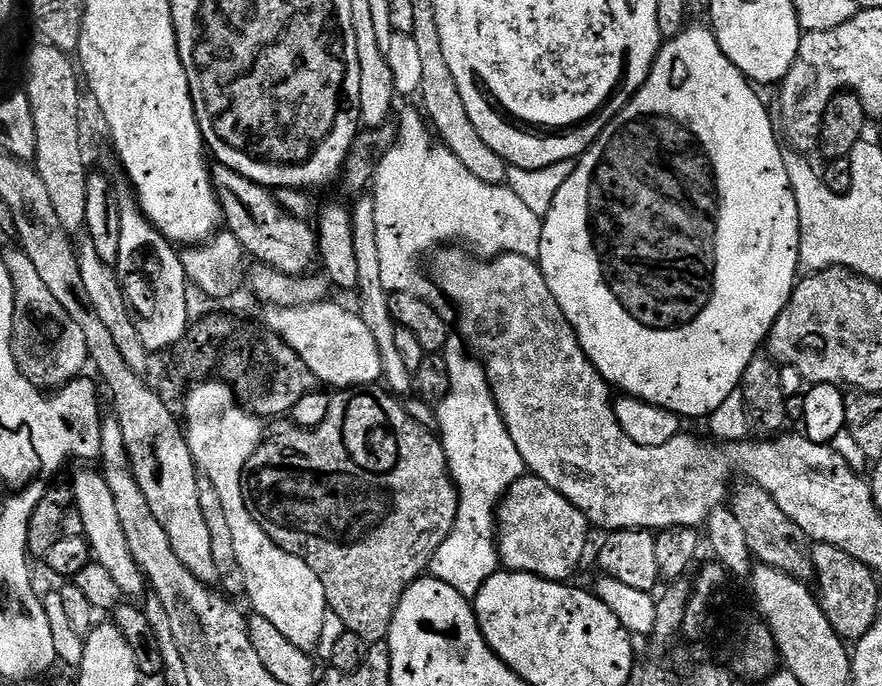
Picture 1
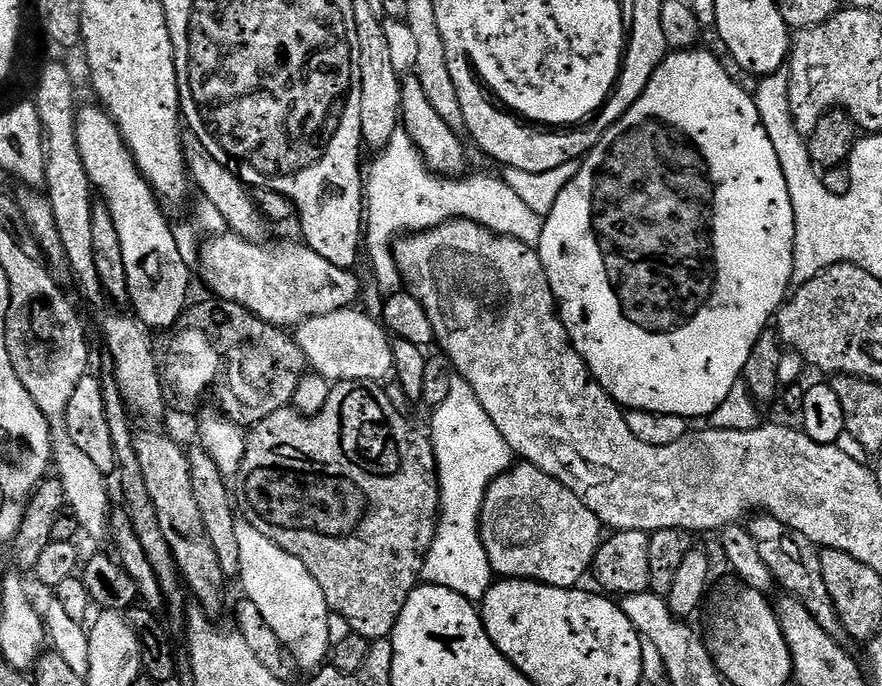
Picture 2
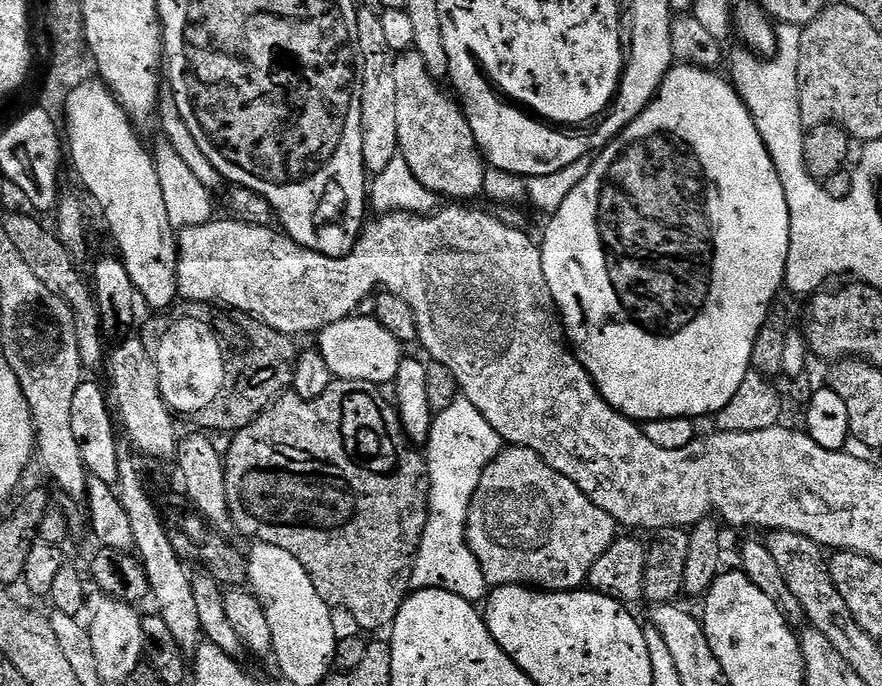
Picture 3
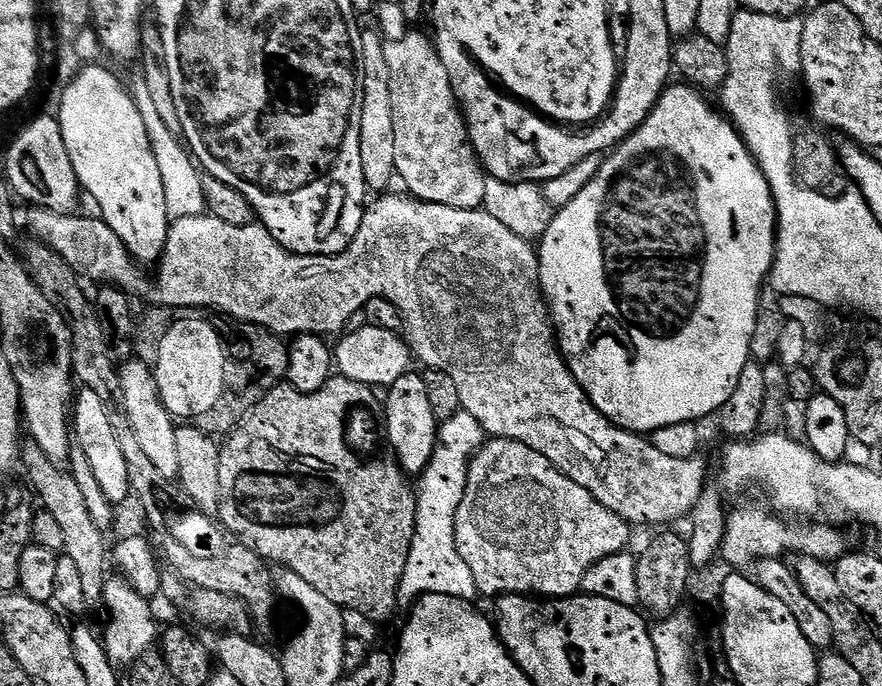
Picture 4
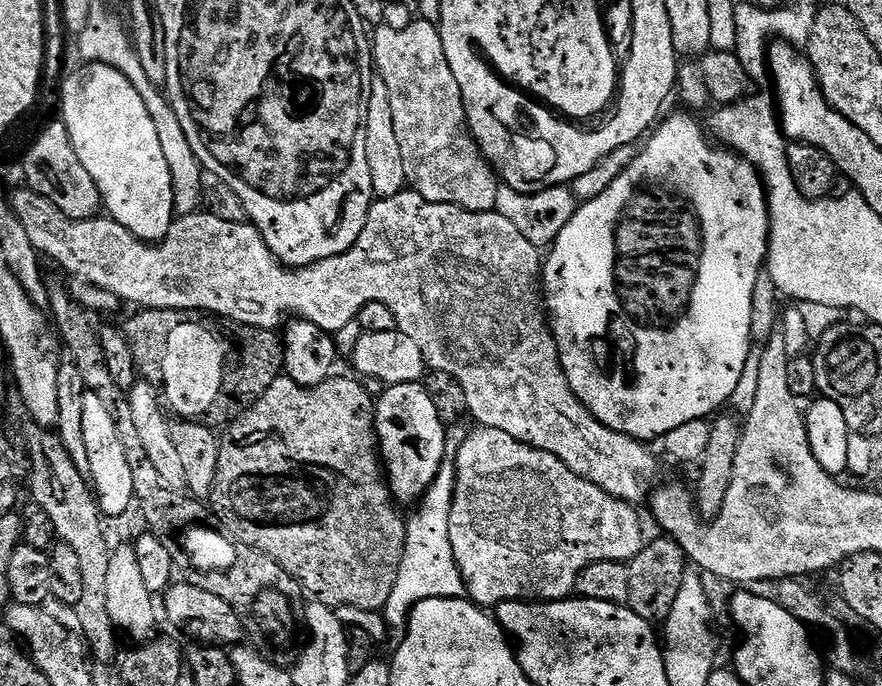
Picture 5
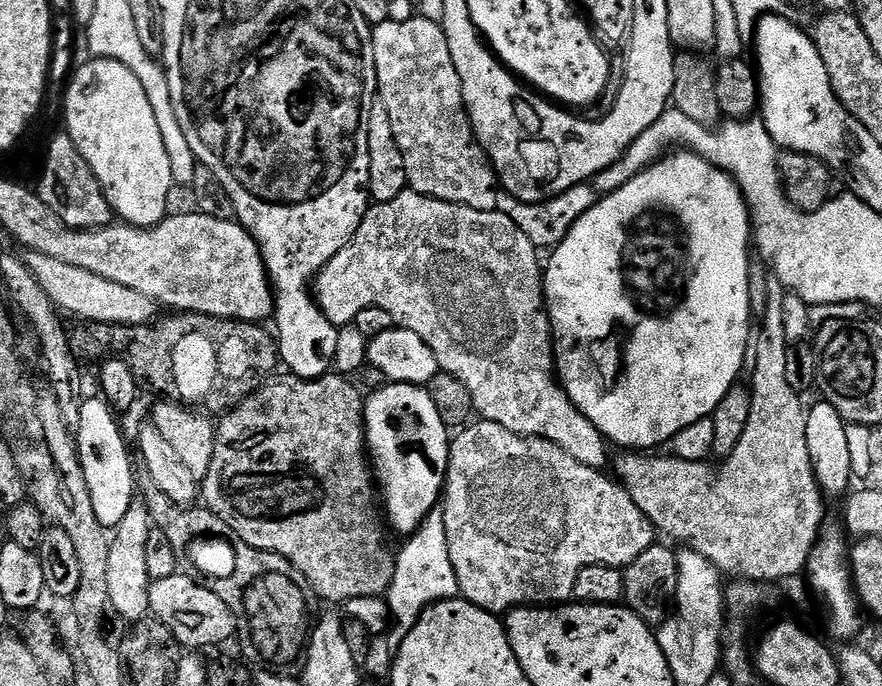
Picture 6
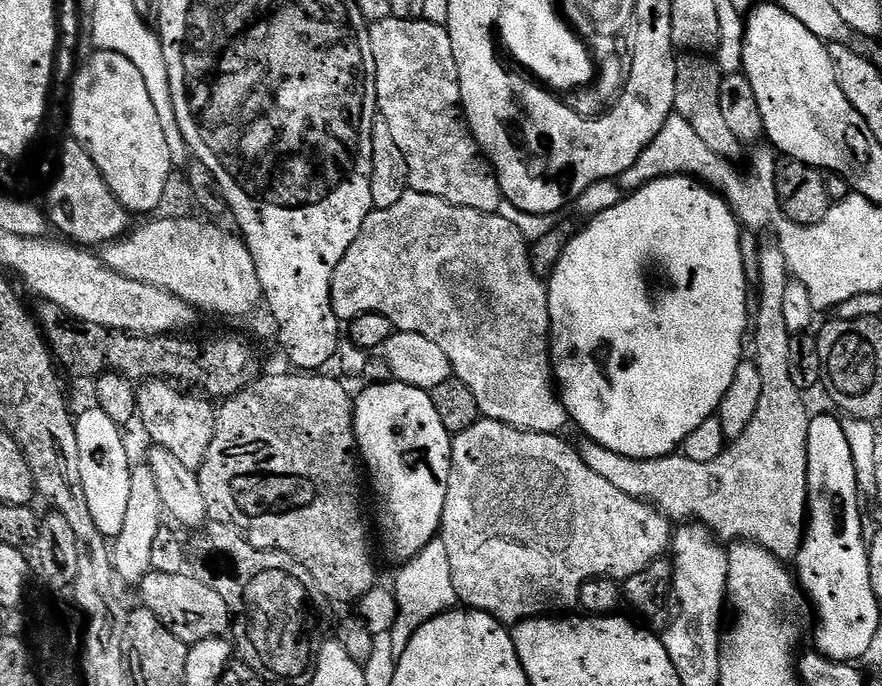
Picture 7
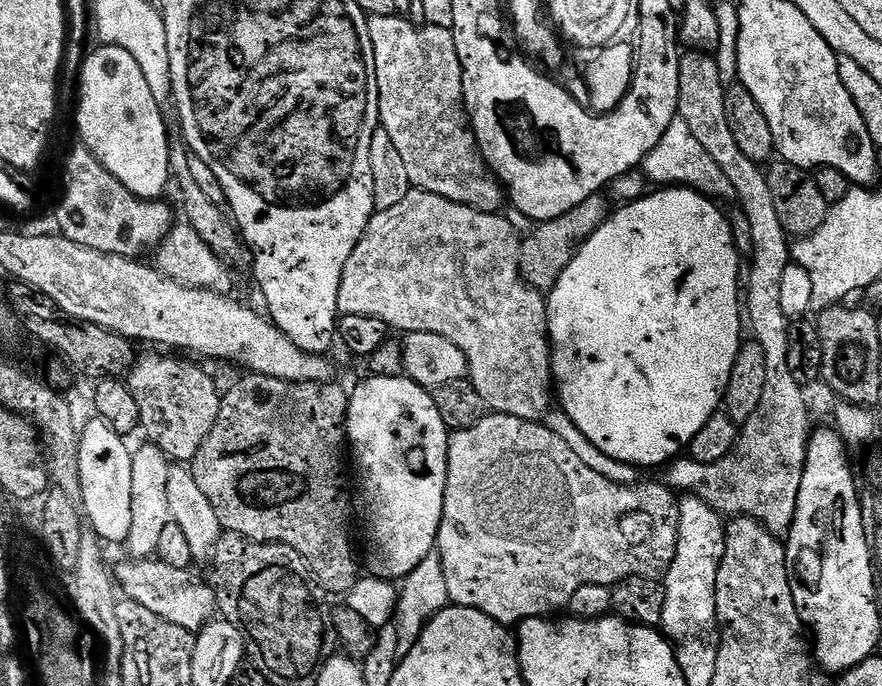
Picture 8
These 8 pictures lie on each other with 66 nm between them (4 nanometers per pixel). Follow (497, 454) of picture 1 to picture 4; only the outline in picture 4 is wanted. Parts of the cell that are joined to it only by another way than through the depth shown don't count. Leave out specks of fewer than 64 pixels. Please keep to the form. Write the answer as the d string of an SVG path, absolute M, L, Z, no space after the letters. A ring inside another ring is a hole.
M463 410L437 427L434 454L418 476L414 542L410 546L410 558L406 558L406 570L396 592L397 605L411 606L422 596L453 596L469 602L477 599L474 574L470 574L470 566L466 566L466 562L462 562L462 554L458 554L456 515L462 494L466 494L468 467L485 439L486 433L478 418Z

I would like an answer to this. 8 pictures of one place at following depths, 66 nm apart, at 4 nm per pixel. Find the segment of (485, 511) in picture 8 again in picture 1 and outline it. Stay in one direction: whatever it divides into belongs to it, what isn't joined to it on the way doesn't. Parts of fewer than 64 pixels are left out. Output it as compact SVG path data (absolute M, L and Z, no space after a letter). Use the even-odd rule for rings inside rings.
M531 474L518 477L496 510L500 563L509 572L525 572L543 580L568 582L588 548L588 519L554 486Z

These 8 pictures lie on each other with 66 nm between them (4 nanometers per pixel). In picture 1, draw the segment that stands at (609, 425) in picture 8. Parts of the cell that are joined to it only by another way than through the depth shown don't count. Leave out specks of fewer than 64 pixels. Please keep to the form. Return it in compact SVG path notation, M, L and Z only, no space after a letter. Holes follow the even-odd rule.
M685 27L682 34L673 40L664 40L661 45L638 94L609 122L606 130L598 134L588 151L576 161L574 174L570 174L562 190L558 190L558 198L554 198L547 216L543 217L538 263L550 286L550 294L554 294L558 306L562 306L562 314L566 314L586 358L590 358L607 384L617 393L650 402L675 412L681 418L708 418L732 391L739 389L746 366L750 366L752 359L765 347L768 331L774 326L778 314L782 314L792 296L792 289L798 283L796 272L801 271L798 202L786 174L784 152L773 113L771 116L767 106L760 101L756 93L759 91L732 65L730 58L722 54L711 27Z

